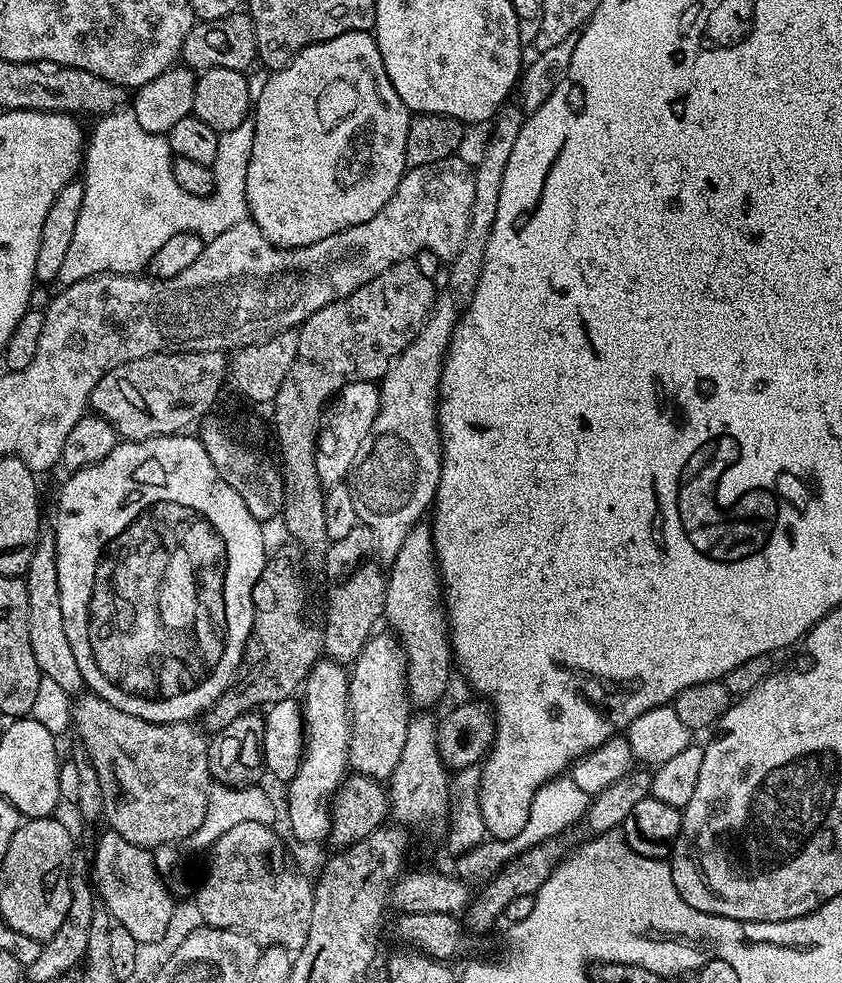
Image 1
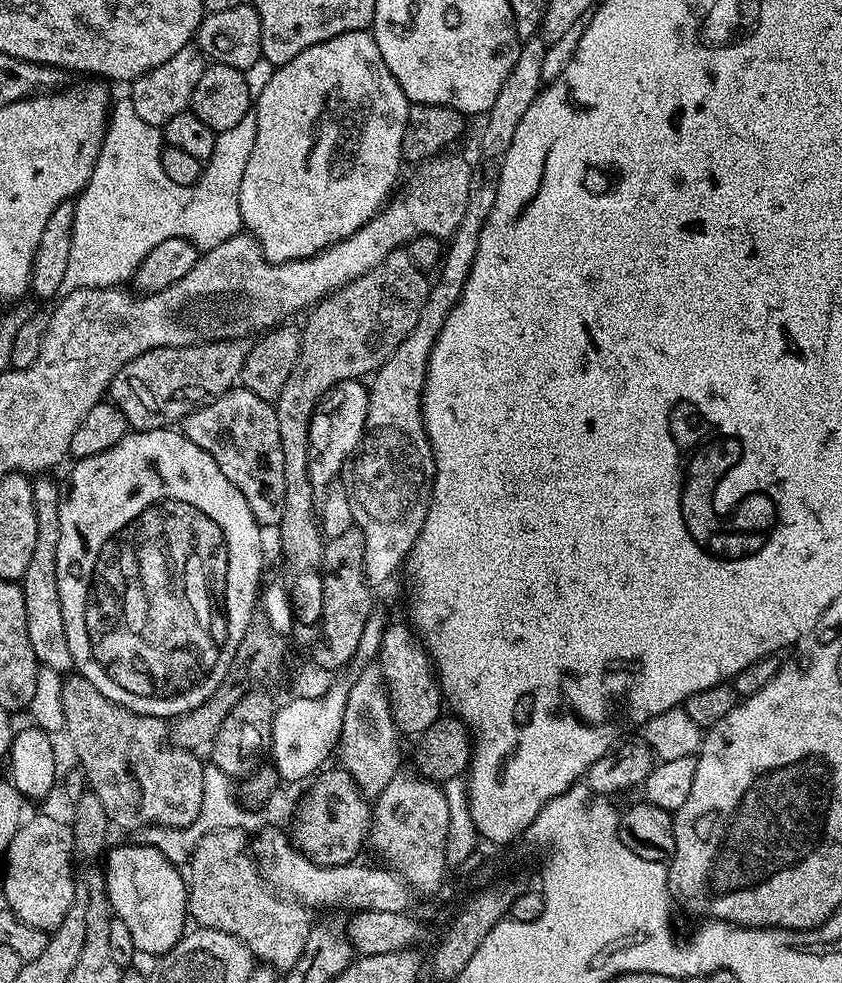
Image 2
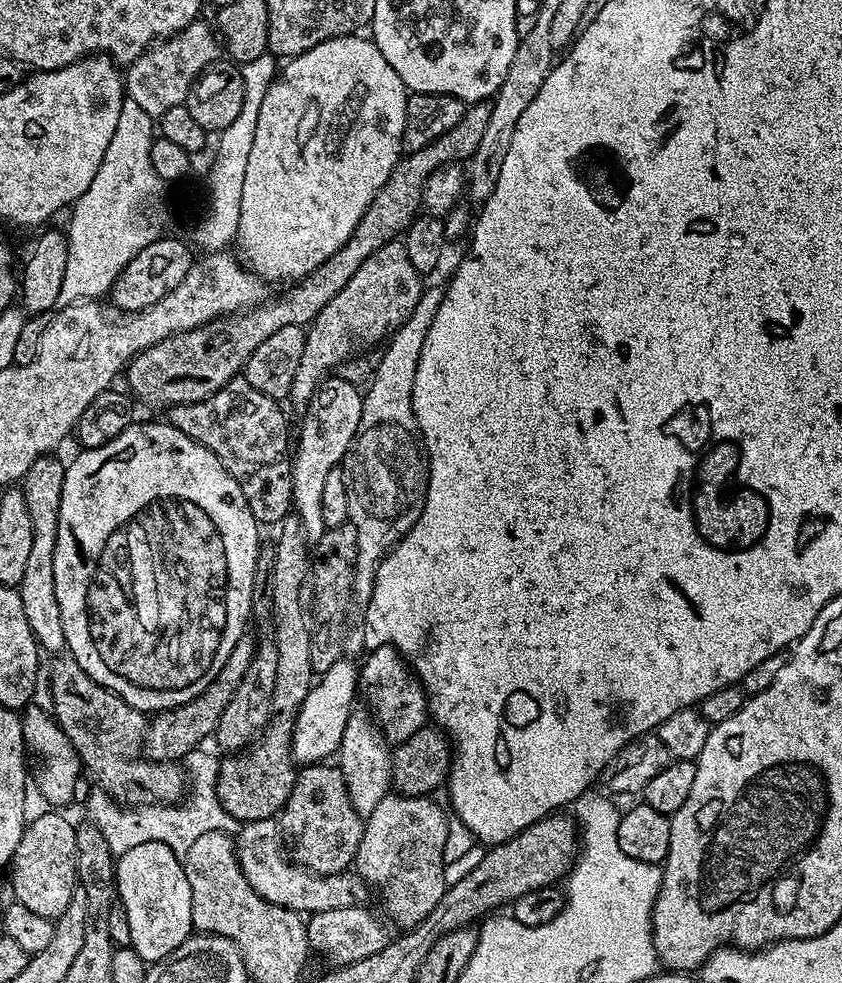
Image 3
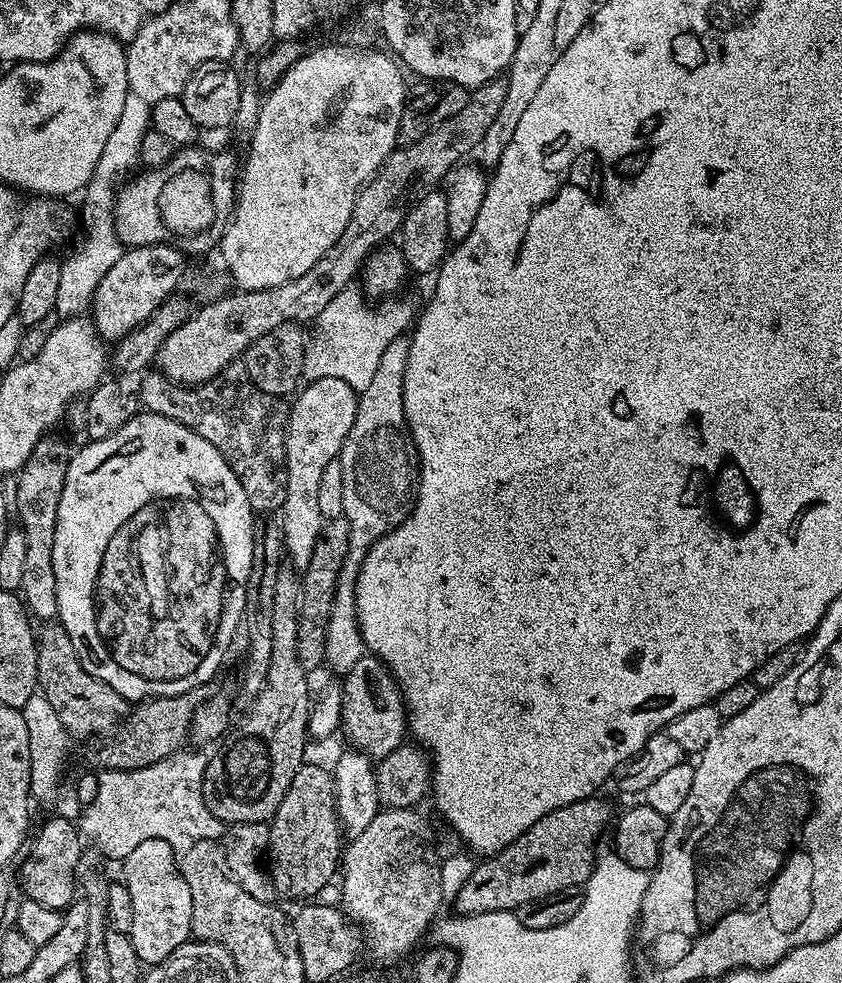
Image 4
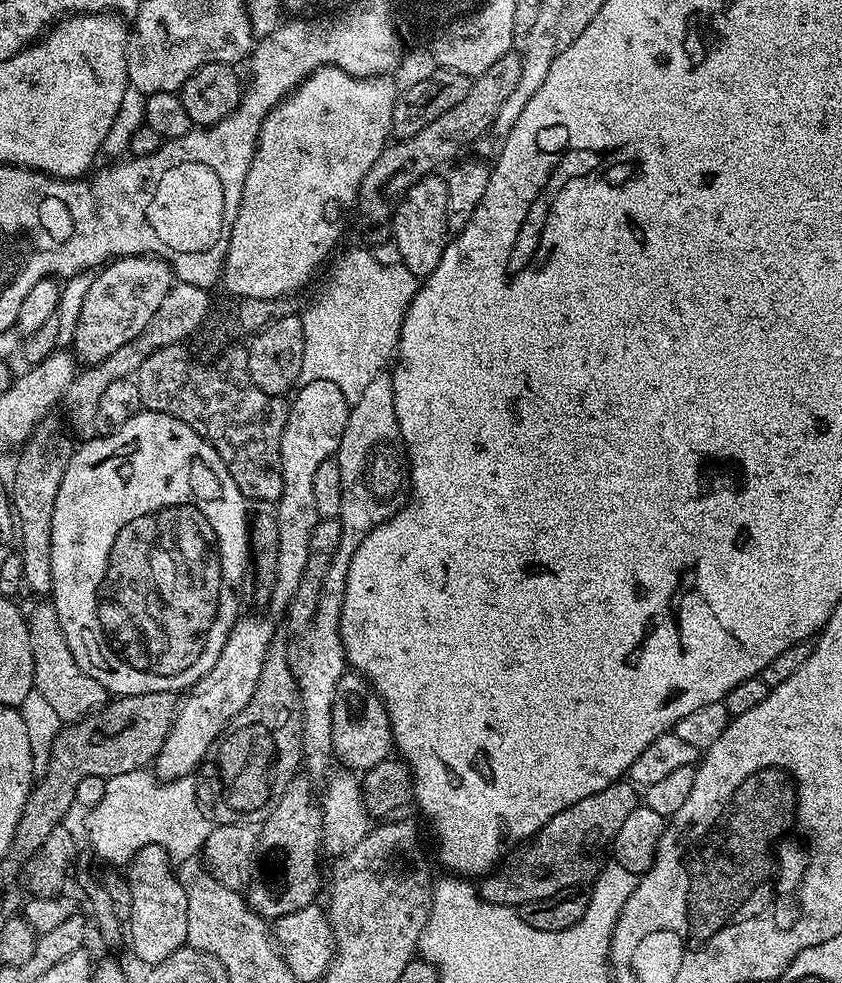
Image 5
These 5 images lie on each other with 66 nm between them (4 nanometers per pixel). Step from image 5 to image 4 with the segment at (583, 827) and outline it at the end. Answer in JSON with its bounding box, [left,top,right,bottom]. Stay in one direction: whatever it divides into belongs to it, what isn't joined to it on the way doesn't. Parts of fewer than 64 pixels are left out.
[455,798,614,916]

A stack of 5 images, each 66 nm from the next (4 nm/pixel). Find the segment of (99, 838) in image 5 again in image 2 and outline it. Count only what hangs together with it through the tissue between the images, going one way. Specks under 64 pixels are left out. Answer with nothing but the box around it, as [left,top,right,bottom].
[140,763,302,866]

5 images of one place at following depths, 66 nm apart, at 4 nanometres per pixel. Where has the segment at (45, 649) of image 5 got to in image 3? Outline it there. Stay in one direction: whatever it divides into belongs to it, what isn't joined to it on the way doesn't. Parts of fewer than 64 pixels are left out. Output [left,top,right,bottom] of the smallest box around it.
[47,654,186,806]

